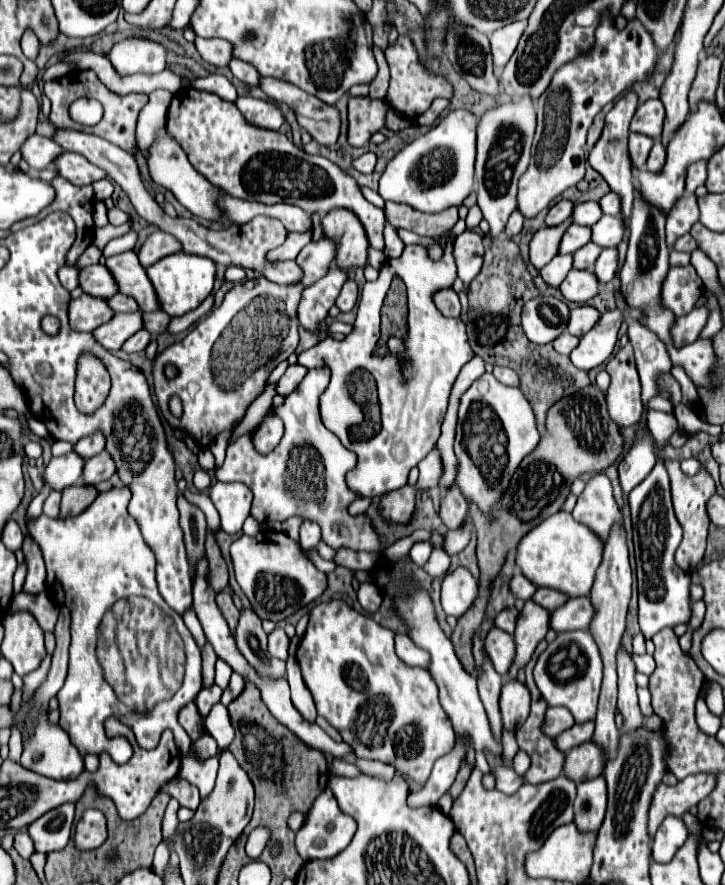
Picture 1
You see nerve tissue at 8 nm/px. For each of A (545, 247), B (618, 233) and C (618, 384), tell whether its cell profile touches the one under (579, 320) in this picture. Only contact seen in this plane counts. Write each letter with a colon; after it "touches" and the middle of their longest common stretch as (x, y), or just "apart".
A: apart
B: apart
C: apart

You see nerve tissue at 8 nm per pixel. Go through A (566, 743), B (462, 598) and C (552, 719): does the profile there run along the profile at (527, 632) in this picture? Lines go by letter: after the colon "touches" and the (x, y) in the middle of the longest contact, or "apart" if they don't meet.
A: apart
B: apart
C: apart

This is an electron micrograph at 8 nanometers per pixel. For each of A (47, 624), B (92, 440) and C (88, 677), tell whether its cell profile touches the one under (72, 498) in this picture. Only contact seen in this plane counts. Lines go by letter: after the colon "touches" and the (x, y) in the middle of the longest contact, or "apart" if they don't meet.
A: apart
B: apart
C: touches (82, 510)

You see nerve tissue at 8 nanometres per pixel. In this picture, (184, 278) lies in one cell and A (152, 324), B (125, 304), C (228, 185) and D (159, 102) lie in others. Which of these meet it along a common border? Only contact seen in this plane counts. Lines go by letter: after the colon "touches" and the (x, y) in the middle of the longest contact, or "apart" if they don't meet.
A: touches (166, 312)
B: apart
C: apart
D: apart

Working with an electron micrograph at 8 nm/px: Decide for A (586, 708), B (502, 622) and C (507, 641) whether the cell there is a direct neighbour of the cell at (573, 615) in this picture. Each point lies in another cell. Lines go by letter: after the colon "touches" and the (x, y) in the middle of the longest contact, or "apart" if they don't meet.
A: touches (573, 630)
B: apart
C: apart

